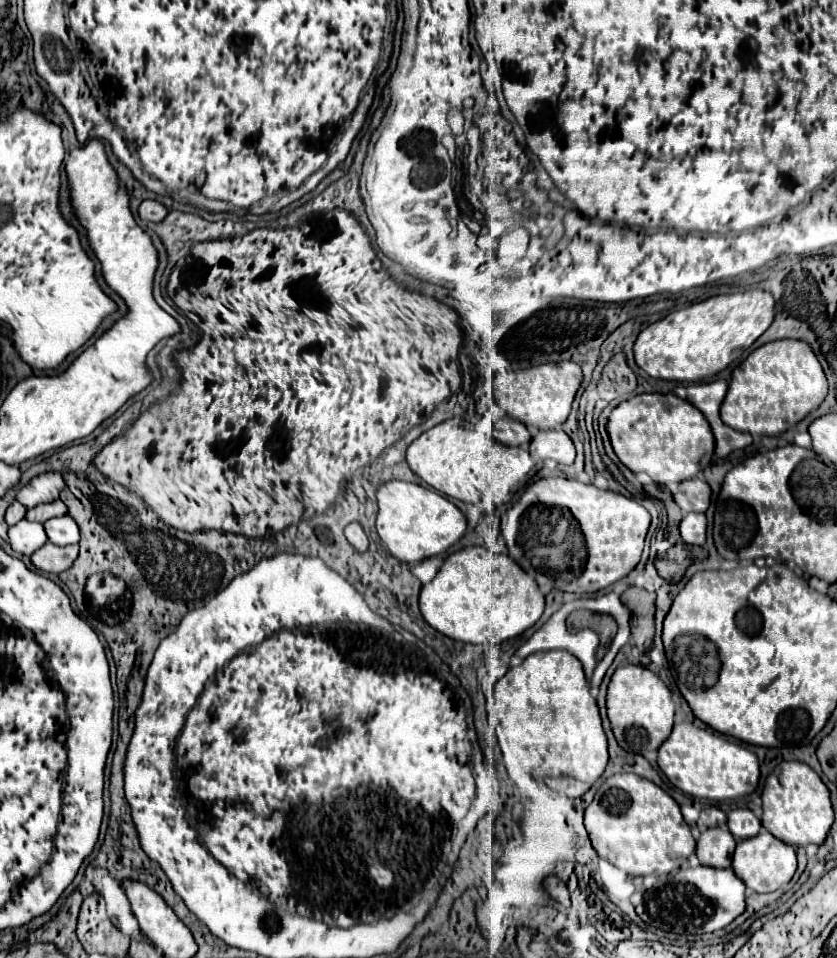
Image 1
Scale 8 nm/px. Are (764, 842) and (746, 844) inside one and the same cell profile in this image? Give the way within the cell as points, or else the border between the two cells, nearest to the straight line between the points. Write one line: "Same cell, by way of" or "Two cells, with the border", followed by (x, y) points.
Same cell, by way of (755, 842)

